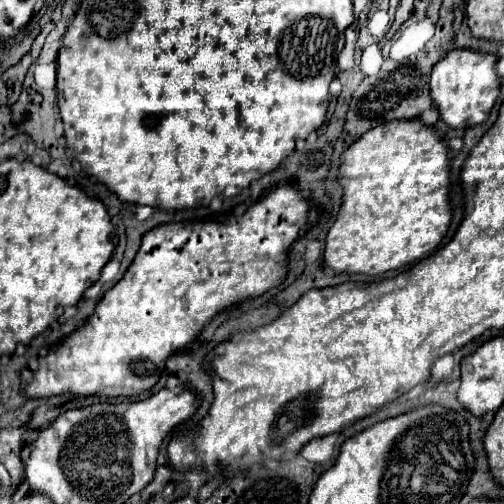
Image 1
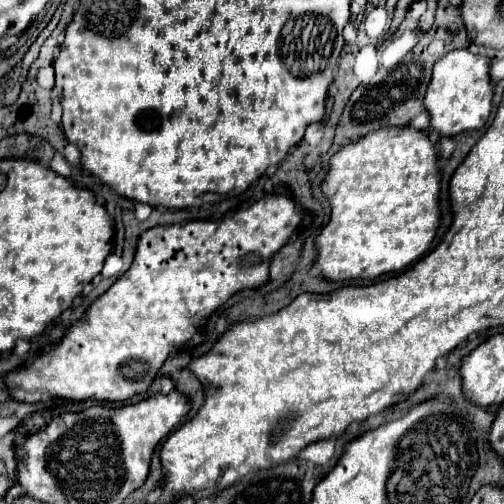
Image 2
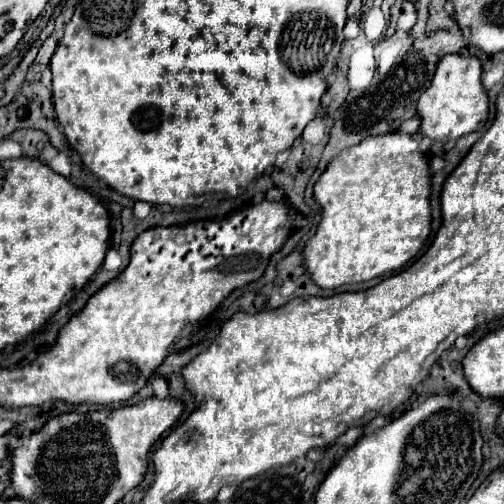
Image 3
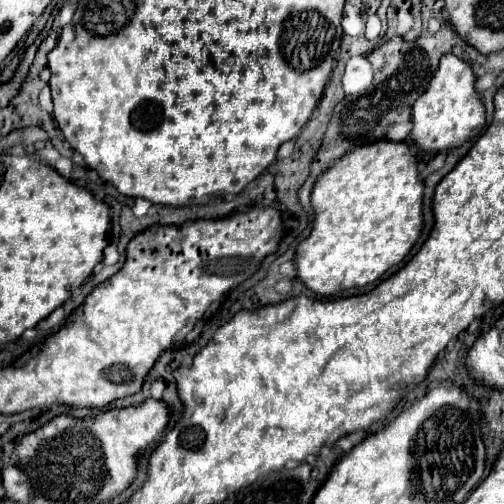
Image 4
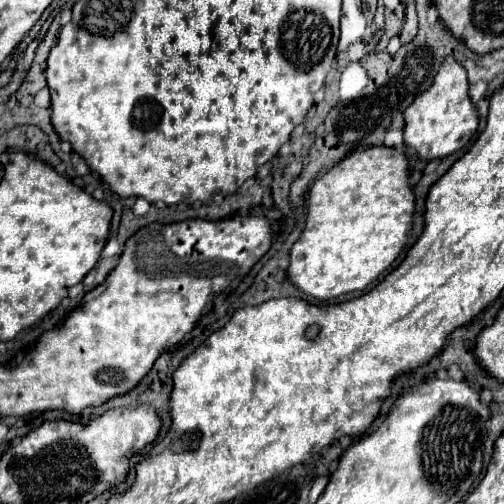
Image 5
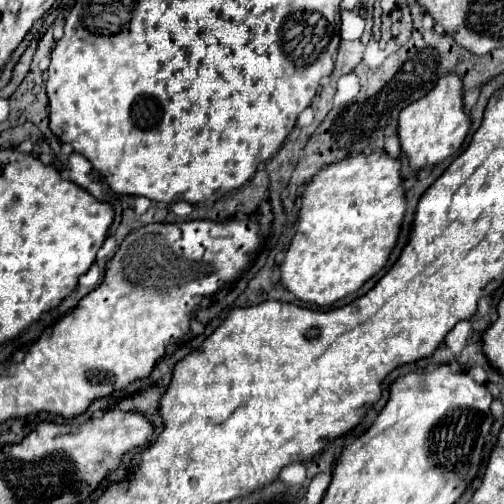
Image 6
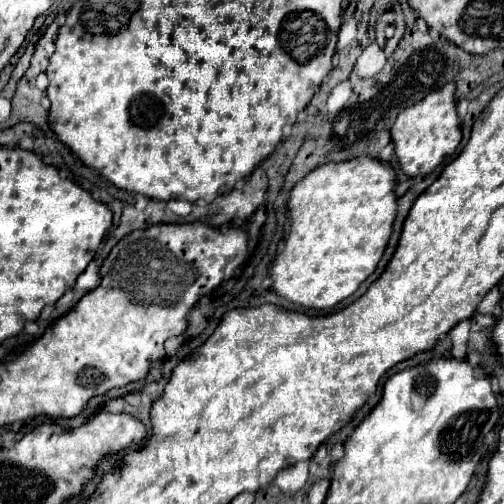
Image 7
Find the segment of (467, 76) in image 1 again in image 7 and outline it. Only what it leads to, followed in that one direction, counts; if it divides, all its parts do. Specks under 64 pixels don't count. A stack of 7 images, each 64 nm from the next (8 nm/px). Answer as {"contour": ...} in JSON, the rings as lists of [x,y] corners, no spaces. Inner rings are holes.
{"contour":[[[448,82],[438,90],[430,92],[424,100],[400,112],[396,124],[392,126],[392,142],[396,144],[396,156],[402,170],[408,176],[430,174],[438,164],[444,162],[462,140],[462,122],[456,112],[456,84]]]}

